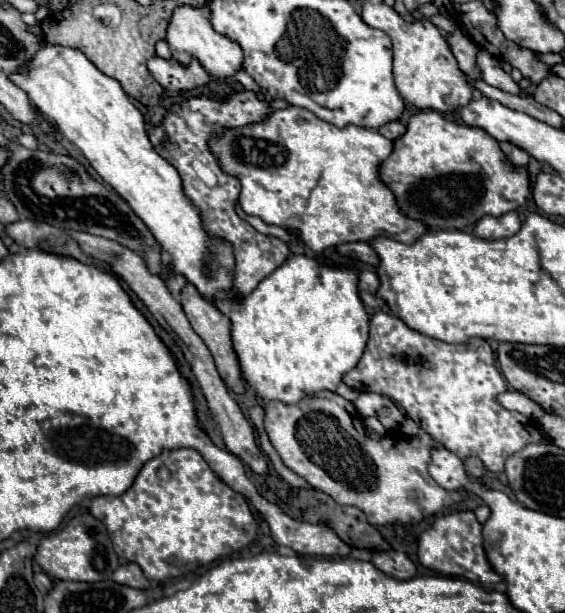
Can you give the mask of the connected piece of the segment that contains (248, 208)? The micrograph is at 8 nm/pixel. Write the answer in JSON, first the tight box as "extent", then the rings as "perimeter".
{"extent":[210,106,430,254],"perimeter":[[[290,106],[284,110],[274,110],[264,122],[244,128],[230,128],[210,146],[224,170],[240,178],[240,208],[246,214],[260,216],[266,224],[296,230],[302,242],[316,254],[322,254],[324,250],[344,242],[370,242],[374,238],[392,238],[412,244],[430,230],[428,224],[408,218],[396,204],[394,192],[382,182],[380,164],[392,154],[394,142],[376,130],[360,126],[338,128],[320,120],[306,108]]]}

